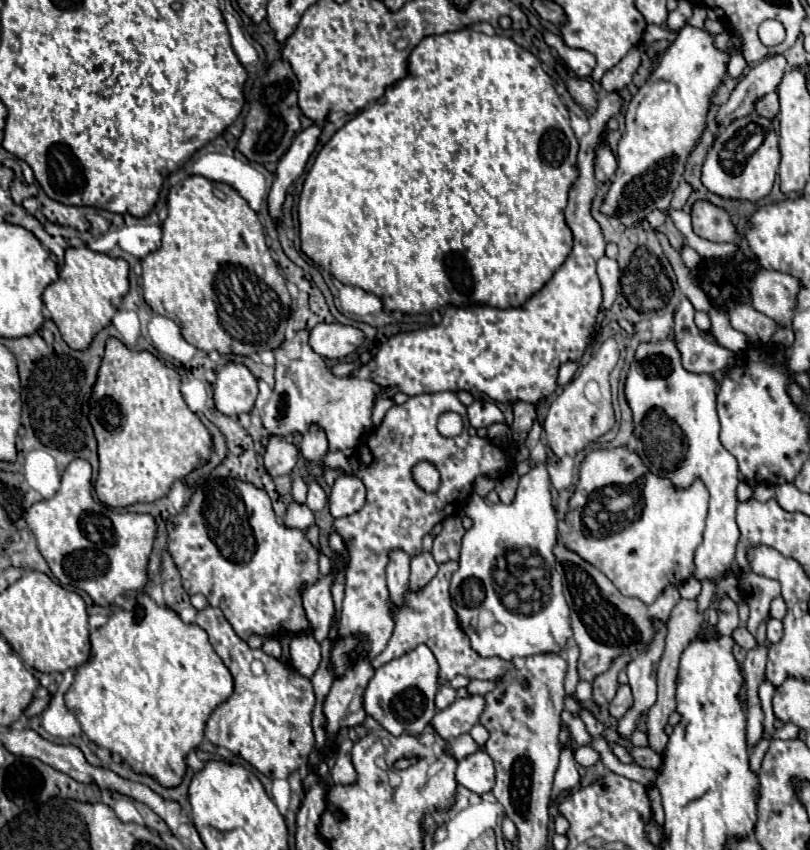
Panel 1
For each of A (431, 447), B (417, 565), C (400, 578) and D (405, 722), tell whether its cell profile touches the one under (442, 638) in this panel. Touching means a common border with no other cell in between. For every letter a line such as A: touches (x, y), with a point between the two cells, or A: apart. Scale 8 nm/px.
A: touches (390, 636)
B: touches (428, 582)
C: touches (404, 602)
D: touches (413, 649)

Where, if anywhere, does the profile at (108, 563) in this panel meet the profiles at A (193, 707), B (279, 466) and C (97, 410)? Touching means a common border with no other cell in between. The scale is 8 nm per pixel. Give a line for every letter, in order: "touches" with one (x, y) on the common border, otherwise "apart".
A: touches (133, 592)
B: apart
C: touches (110, 507)

